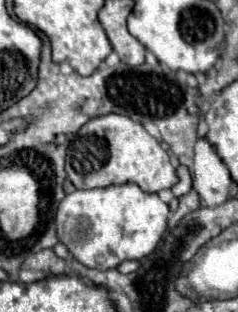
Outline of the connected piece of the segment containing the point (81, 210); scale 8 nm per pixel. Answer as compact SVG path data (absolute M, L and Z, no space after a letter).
M126 183L66 195L56 211L56 227L58 239L76 261L94 269L110 269L126 259L150 255L166 231L166 215L168 205L156 193L144 193L138 185Z

